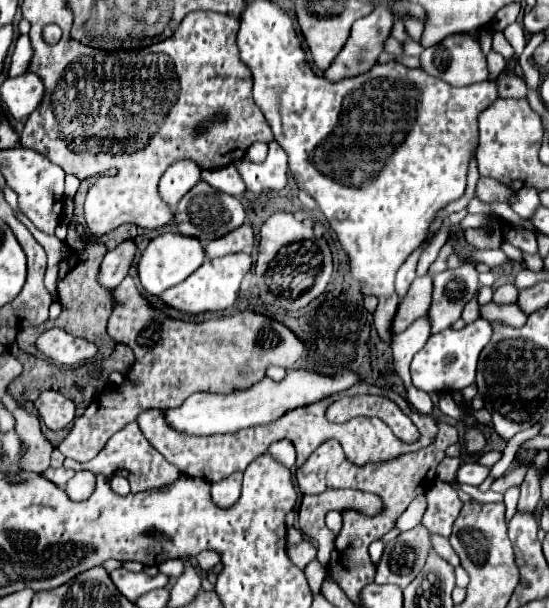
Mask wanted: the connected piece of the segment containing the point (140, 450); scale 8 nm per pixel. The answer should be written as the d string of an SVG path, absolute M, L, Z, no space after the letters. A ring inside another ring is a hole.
M137 421L127 423L119 433L115 433L107 445L103 447L103 451L99 451L99 455L95 459L91 459L89 463L77 463L73 459L65 459L65 467L75 469L75 471L91 471L95 475L105 475L105 477L115 477L115 475L123 475L127 477L127 481L131 483L131 493L141 493L141 491L149 491L149 489L161 489L167 483L171 483L171 479L177 479L181 475L179 469L175 469L173 465L169 465L163 455L159 451L155 451L155 447L143 437Z

